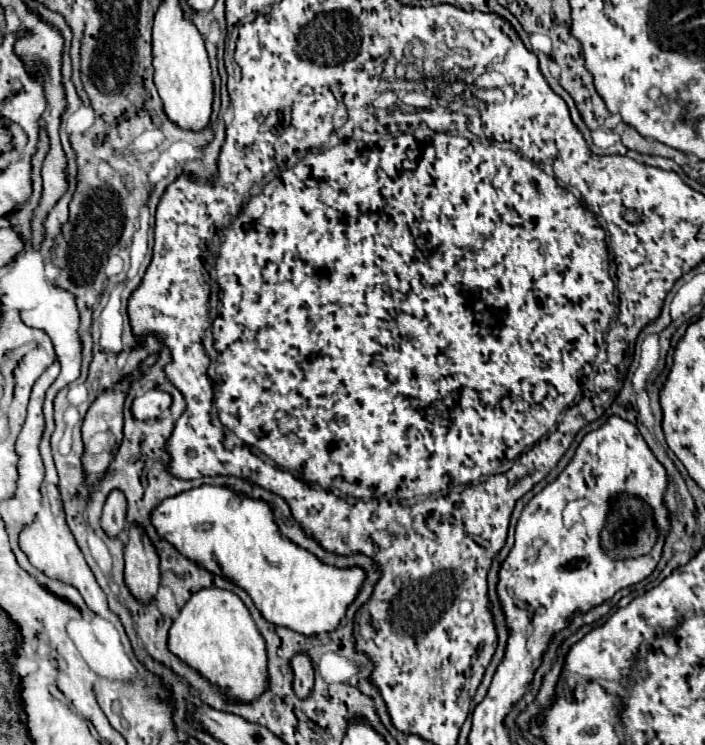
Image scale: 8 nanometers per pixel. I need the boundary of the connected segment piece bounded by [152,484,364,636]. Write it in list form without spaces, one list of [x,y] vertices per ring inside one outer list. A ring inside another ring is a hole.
[[[204,484],[166,498],[152,510],[152,524],[180,554],[246,590],[268,622],[304,636],[336,630],[346,606],[350,606],[364,582],[360,568],[326,566],[308,550],[286,540],[278,532],[272,510],[264,500],[240,496],[224,486]],[[204,524],[210,528],[202,530],[200,526]]]

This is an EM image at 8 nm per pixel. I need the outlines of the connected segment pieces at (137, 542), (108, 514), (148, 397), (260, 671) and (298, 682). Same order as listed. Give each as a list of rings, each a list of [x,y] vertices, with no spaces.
[[[134,524],[128,526],[128,542],[124,556],[126,556],[124,582],[136,600],[148,604],[158,592],[160,570],[158,554],[140,526]]]
[[[112,490],[104,504],[100,526],[110,538],[116,538],[122,534],[126,524],[126,498],[120,490]]]
[[[148,390],[146,394],[134,398],[132,416],[136,420],[152,420],[152,418],[158,418],[164,410],[168,410],[170,404],[172,404],[170,394],[162,390]]]
[[[220,588],[196,592],[170,626],[168,650],[218,686],[230,702],[254,702],[268,690],[266,642],[256,630],[248,608],[234,592]]]
[[[296,654],[296,658],[292,660],[292,670],[294,670],[294,694],[298,698],[308,698],[314,686],[314,668],[308,656],[304,654]]]

